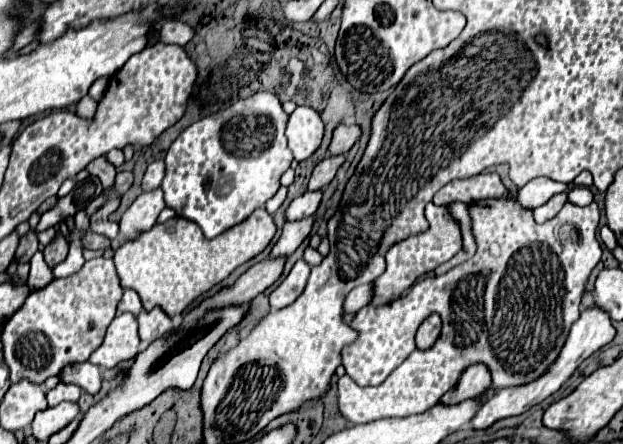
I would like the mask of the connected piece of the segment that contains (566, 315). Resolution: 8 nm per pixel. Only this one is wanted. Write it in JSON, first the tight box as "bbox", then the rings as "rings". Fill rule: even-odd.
{"bbox":[338,199,602,423],"rings":[[[516,199],[478,201],[470,205],[470,215],[474,237],[478,243],[478,251],[472,259],[456,265],[444,275],[428,275],[416,281],[406,291],[406,295],[402,295],[402,299],[390,305],[382,305],[376,309],[362,307],[352,319],[350,325],[360,331],[360,337],[352,345],[344,347],[342,365],[346,367],[346,373],[362,387],[347,374],[339,378],[338,407],[344,419],[352,423],[368,423],[384,417],[406,417],[424,413],[426,409],[436,405],[440,397],[452,385],[456,385],[460,373],[476,361],[484,361],[492,369],[492,385],[496,385],[496,389],[522,385],[544,373],[544,369],[548,369],[548,365],[556,359],[556,353],[560,353],[572,323],[580,317],[580,297],[584,293],[584,283],[602,255],[602,247],[596,239],[600,217],[598,205],[590,203],[586,207],[580,207],[568,201],[554,219],[542,225],[536,223],[532,211],[524,209]],[[570,229],[576,231],[576,239],[568,237]],[[432,311],[440,313],[442,317],[442,333],[432,347],[414,349],[416,329]]]}

